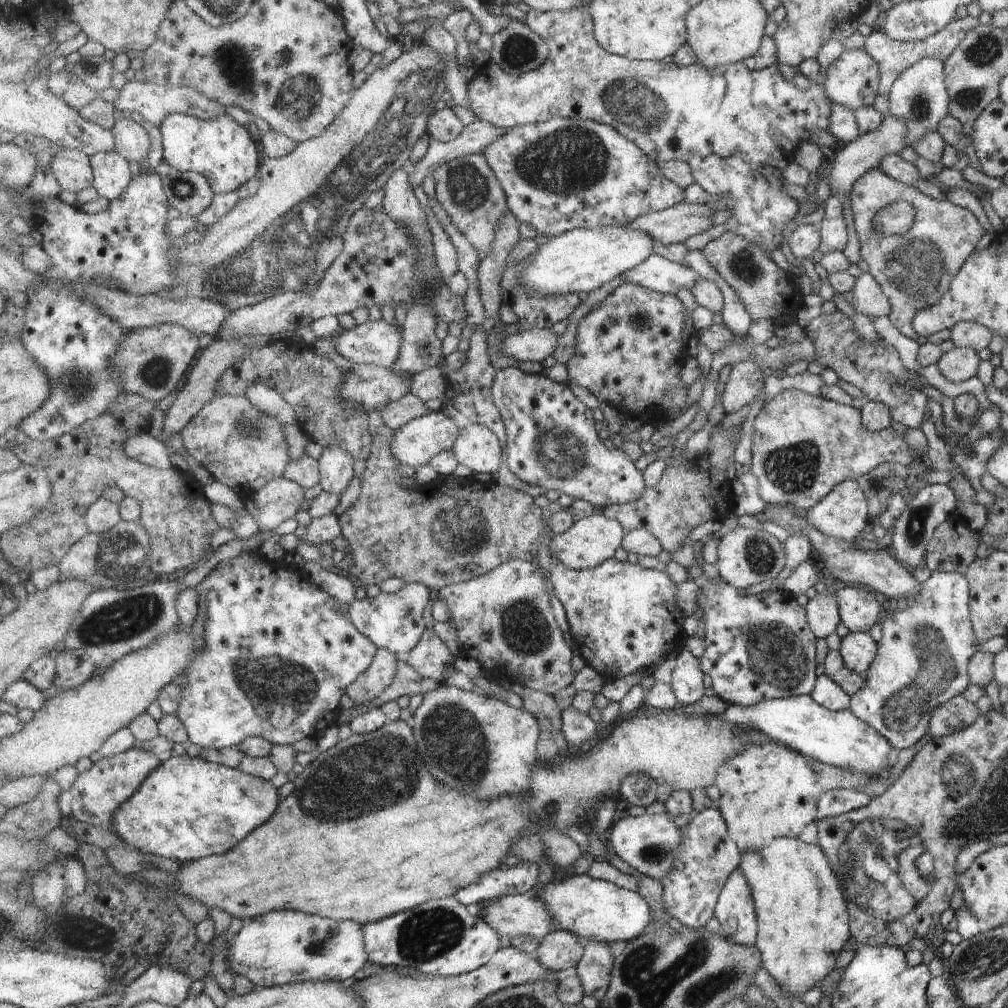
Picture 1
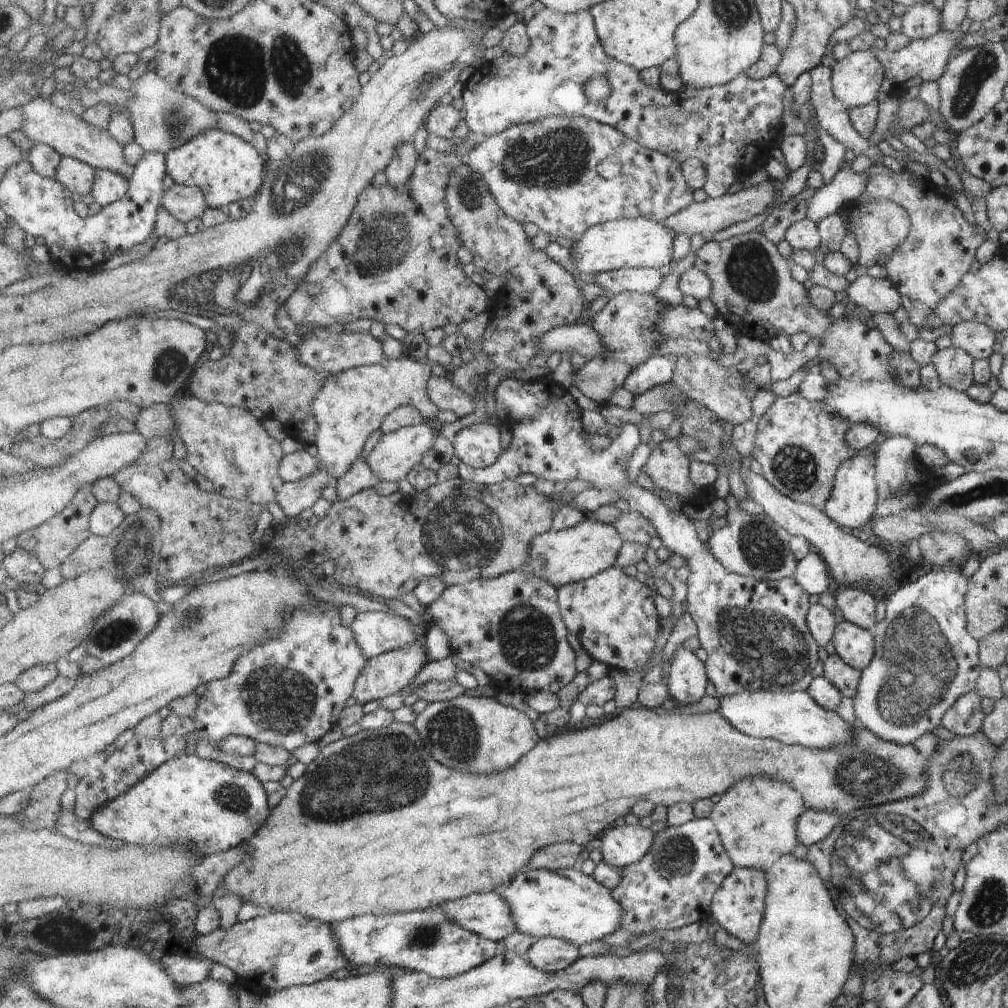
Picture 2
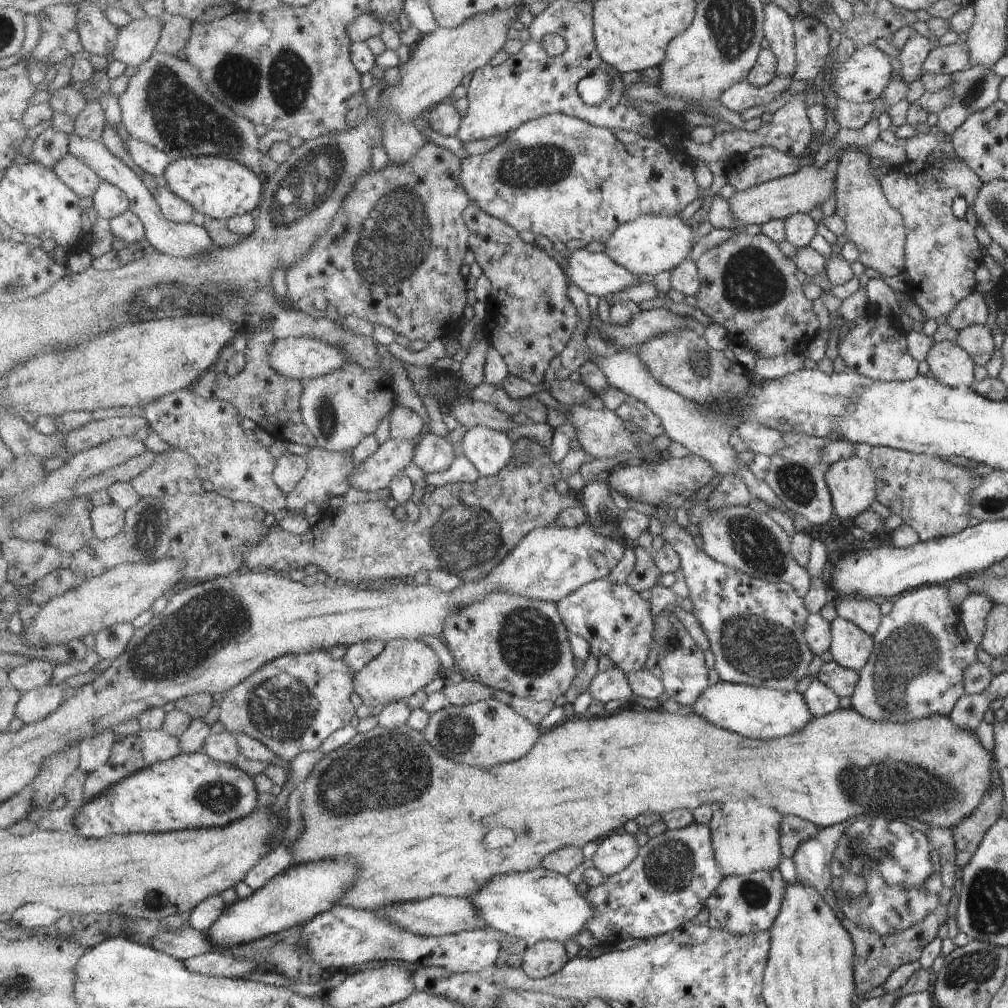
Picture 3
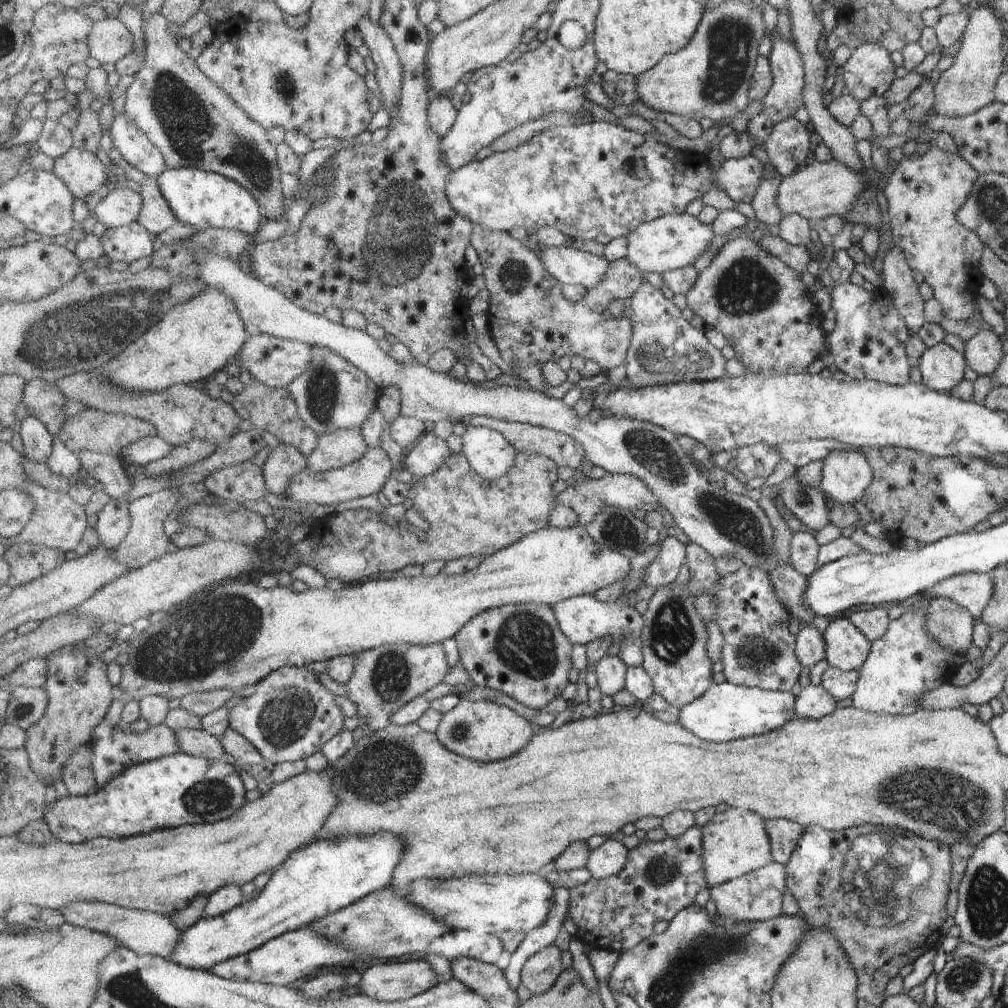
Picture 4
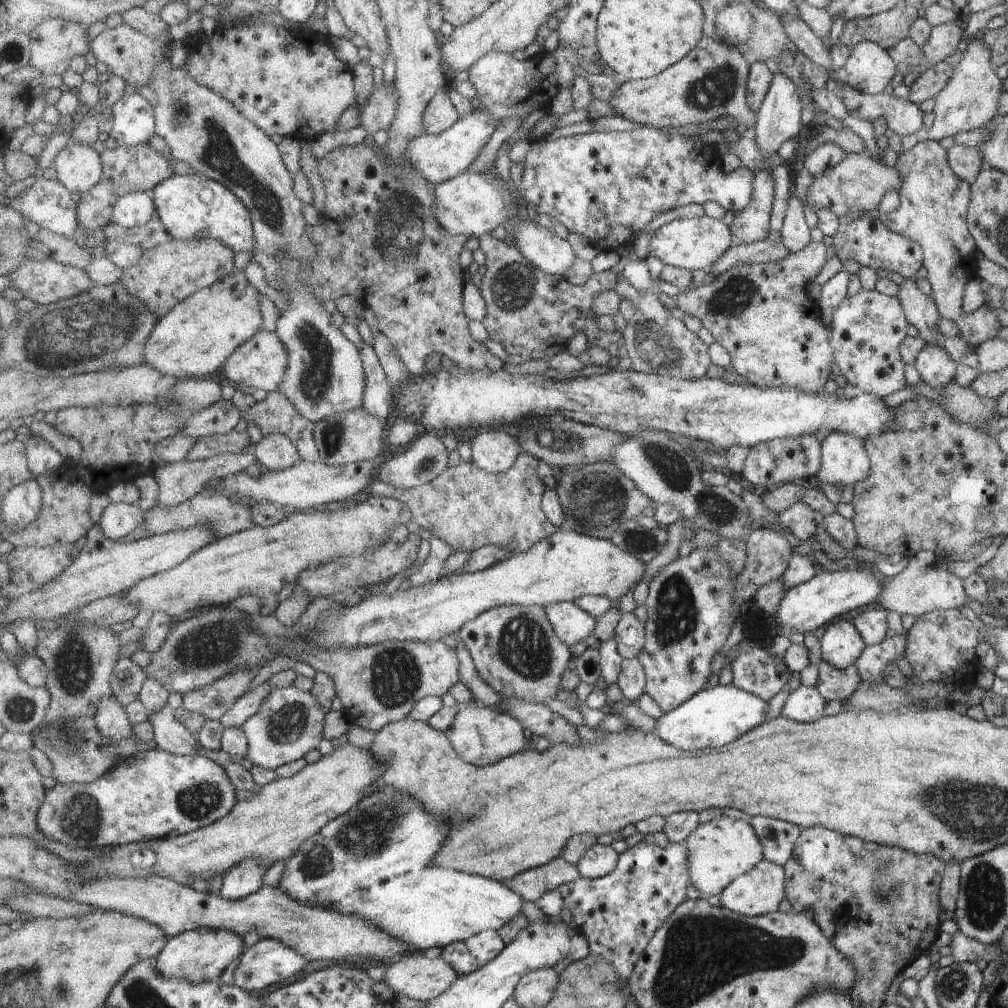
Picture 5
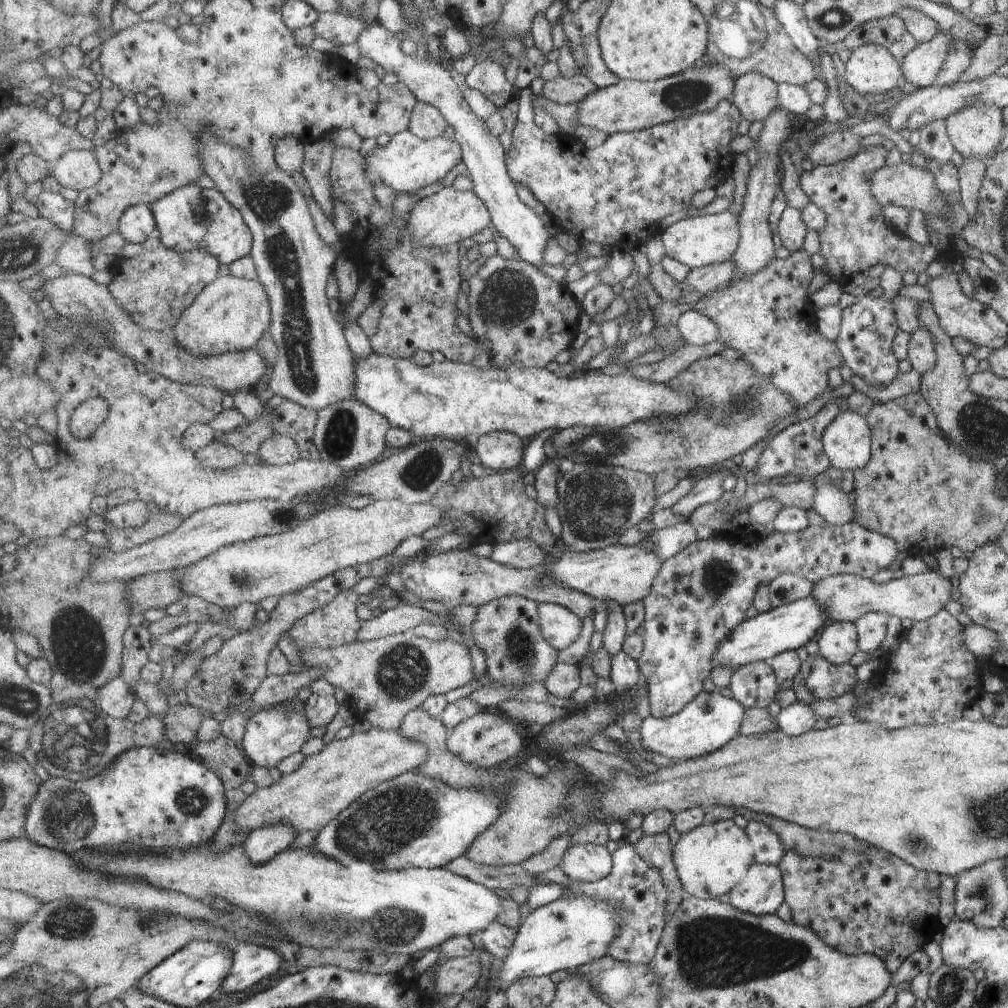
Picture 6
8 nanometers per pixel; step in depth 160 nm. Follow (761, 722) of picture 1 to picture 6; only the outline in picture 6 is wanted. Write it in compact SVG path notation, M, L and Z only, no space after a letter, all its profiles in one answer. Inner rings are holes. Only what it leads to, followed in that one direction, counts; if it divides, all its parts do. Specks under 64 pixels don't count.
M718 692L697 696L682 712L668 718L649 716L640 729L640 742L645 751L660 754L673 760L700 758L728 744L738 735L743 723L745 708L732 697L721 696Z

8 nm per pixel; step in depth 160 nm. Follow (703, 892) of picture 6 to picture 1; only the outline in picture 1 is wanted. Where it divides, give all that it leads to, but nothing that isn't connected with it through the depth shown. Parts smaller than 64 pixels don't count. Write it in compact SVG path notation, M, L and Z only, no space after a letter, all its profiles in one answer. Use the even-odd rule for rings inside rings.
M771 741L743 751L717 768L715 785L719 790L719 798L714 806L723 817L728 835L736 843L741 855L743 851L759 851L776 838L797 837L804 826L814 822L815 803L824 790L808 762L807 758L793 749Z

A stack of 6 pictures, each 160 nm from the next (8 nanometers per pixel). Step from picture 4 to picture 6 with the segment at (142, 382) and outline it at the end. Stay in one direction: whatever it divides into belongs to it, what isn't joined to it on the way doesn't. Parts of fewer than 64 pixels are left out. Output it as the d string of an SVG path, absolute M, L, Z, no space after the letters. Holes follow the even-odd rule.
M229 273L228 276L221 276L213 284L209 284L197 296L193 305L181 314L179 323L168 332L177 340L181 348L185 348L195 356L221 356L233 351L256 349L263 334L270 331L271 324L272 302L269 300L265 286L258 280L238 278Z

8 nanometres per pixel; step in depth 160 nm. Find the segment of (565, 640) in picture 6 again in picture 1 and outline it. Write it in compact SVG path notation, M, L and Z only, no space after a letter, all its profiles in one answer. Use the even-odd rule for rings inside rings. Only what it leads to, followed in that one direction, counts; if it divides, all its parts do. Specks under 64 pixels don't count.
M609 559L592 569L576 571L559 562L547 572L553 584L554 596L561 602L574 640L574 648L606 681L625 678L633 672L651 668L653 664L669 652L678 650L687 642L683 629L685 610L677 608L675 592L677 583L673 582L660 568L646 569L638 564L621 563Z

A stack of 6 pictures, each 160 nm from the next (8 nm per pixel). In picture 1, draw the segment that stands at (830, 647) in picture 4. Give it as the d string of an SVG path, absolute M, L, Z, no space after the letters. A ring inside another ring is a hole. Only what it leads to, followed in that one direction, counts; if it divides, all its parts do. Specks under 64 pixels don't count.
M848 632L840 638L839 654L843 664L851 671L863 676L870 667L876 653L877 642L869 633Z

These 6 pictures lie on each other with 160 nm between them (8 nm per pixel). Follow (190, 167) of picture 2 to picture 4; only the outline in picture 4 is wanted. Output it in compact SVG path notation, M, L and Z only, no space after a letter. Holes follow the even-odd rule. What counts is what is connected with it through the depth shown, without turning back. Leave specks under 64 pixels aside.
M167 168L157 180L172 214L176 215L183 225L195 227L197 231L206 231L211 227L233 229L253 238L264 222L257 199L243 185L229 180L226 176L198 168Z

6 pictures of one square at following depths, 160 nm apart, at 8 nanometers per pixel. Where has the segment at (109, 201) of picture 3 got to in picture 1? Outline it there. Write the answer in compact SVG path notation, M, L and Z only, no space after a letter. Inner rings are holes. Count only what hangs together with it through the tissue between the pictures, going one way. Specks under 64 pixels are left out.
M117 150L90 157L94 172L94 188L99 196L113 202L120 199L132 183L128 160Z

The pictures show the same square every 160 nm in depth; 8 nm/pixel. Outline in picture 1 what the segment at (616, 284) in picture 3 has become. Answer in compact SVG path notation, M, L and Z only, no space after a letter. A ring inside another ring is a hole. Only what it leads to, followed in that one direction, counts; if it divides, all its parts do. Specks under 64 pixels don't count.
M654 254L644 263L622 274L623 283L633 283L658 293L675 293L681 288L691 288L701 276L691 266L682 266L667 259L664 254Z

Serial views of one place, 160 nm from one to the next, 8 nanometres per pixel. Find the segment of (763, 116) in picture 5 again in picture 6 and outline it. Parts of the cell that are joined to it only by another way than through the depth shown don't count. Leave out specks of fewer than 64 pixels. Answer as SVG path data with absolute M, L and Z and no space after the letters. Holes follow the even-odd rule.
M775 106L775 110L769 112L769 116L761 122L759 140L757 140L757 152L759 159L748 170L747 190L743 196L743 204L739 211L740 244L733 254L733 266L735 272L728 284L735 284L741 278L753 276L755 272L763 270L772 260L774 248L772 246L771 232L769 231L768 216L776 189L780 186L780 159L779 154L783 150L783 142L793 134L793 129L788 118L789 112L783 106Z

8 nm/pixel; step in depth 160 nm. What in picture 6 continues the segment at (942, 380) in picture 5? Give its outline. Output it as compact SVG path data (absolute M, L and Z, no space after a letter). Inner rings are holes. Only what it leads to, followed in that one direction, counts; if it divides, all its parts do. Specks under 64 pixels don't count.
M918 328L910 335L906 360L911 368L921 376L933 370L936 358L929 332Z

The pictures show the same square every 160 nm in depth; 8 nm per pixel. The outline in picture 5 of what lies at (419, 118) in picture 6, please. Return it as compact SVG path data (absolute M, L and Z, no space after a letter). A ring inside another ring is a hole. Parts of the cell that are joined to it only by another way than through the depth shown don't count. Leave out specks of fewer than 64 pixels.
M441 89L425 110L425 132L427 135L441 135L458 121L459 116L448 96L448 89Z

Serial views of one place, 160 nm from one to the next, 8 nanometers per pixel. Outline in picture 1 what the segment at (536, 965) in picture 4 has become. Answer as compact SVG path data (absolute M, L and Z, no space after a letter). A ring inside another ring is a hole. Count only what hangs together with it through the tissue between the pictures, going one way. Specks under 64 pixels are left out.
M559 929L544 936L536 958L546 969L565 975L574 971L584 958L584 947L579 936Z

